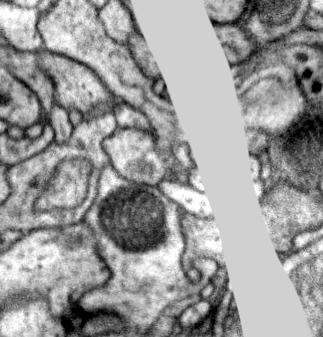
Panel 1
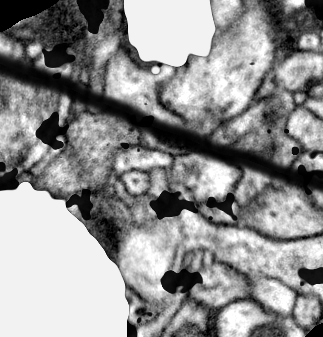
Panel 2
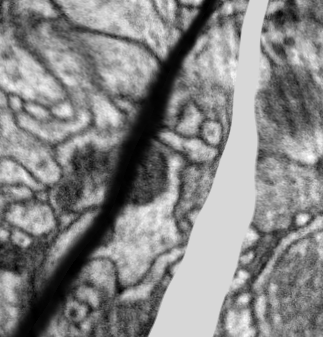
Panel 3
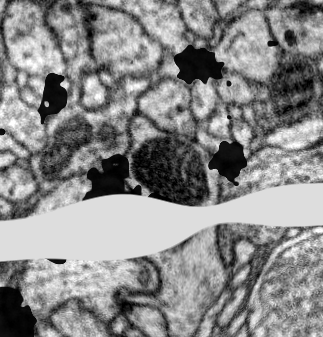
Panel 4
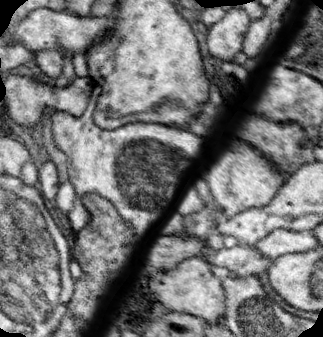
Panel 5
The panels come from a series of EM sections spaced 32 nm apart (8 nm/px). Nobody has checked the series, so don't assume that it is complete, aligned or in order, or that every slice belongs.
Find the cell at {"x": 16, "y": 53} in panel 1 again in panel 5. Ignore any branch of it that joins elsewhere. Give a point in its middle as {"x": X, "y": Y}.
{"x": 285, "y": 144}

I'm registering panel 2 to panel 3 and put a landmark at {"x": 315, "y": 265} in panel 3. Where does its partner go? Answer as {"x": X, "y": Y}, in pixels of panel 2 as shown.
{"x": 26, "y": 105}

